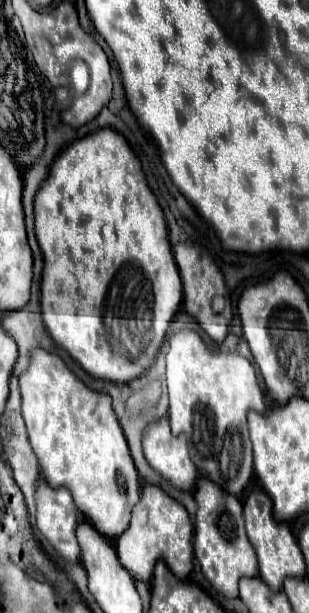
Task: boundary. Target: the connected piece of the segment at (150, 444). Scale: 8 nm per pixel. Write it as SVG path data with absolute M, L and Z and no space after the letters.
M168 417L148 423L142 433L142 451L146 461L174 487L188 491L198 479L198 469L188 455L188 439L170 433Z

